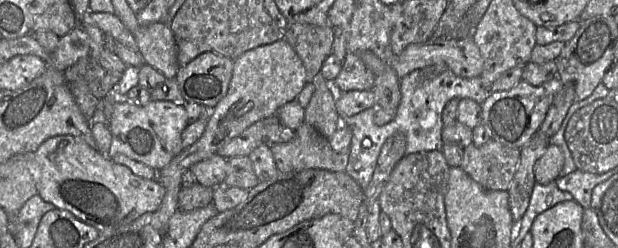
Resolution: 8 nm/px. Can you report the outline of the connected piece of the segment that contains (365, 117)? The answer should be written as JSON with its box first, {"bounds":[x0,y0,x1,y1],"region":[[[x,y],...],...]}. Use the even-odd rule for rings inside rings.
{"bounds":[340,69,491,191],"region":[[[418,69],[403,77],[400,81],[401,101],[397,108],[395,118],[383,125],[378,126],[374,123],[374,114],[377,107],[368,108],[353,116],[340,116],[341,126],[348,126],[352,131],[352,139],[349,145],[349,158],[345,172],[352,177],[365,191],[367,188],[377,159],[380,155],[384,142],[396,132],[403,132],[406,136],[405,154],[416,152],[427,152],[441,150],[443,146],[442,113],[446,104],[452,99],[472,99],[482,105],[491,93],[491,90],[485,89],[481,85],[479,77],[462,78],[455,75],[451,70],[441,70],[433,77],[427,77],[427,71],[430,69]],[[369,138],[371,146],[364,148],[362,140]],[[359,161],[361,169],[355,170],[354,163]]]}

